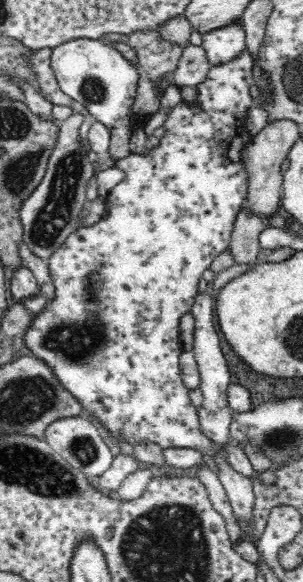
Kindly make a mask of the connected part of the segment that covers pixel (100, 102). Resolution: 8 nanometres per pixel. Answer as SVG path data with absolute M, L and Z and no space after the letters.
M72 39L66 43L52 48L52 70L56 74L56 81L59 83L61 90L86 107L89 115L94 117L96 122L104 125L110 132L110 147L107 155L116 160L122 160L131 154L129 149L129 139L133 131L130 125L132 116L132 104L136 95L138 95L138 85L140 77L144 76L143 70L139 64L126 58L120 51L113 46L105 45L97 39Z

